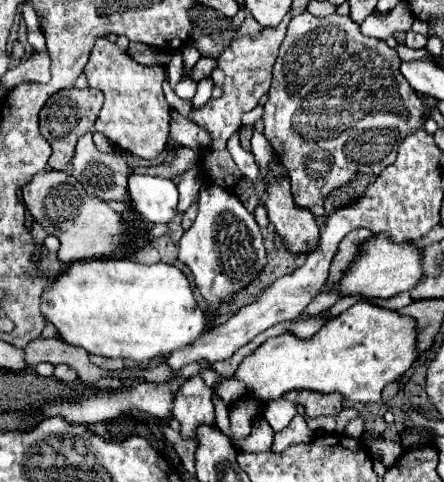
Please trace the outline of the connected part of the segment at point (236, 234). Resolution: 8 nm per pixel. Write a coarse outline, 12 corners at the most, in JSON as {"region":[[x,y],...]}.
{"region":[[200,190],[178,258],[216,316],[266,266],[236,196]]}

